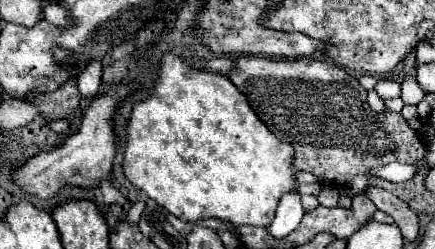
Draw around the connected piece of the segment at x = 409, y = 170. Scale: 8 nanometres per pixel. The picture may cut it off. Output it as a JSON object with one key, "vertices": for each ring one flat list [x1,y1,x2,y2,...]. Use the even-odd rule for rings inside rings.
{"vertices":[[390,163,386,167,380,167,380,171,372,171,372,175,380,175,382,179,388,179,392,183,404,183,412,179,414,173,416,173,416,167,402,165,402,163]]}

